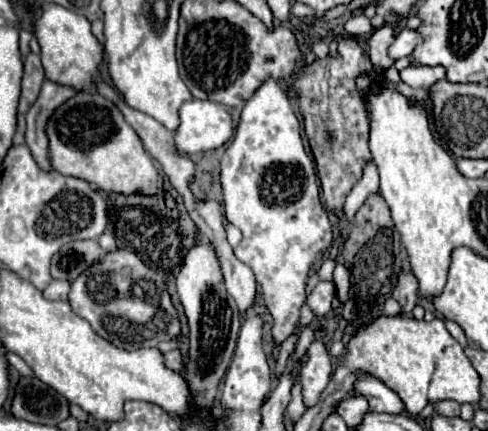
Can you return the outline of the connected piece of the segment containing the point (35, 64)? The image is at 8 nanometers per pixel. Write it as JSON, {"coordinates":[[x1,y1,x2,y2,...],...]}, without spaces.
{"coordinates":[[29,53,23,61,23,65,25,65,25,71,23,71,23,91,21,91,21,101,19,101,19,113,27,113,27,109,37,99,41,83,45,79,39,55]]}

